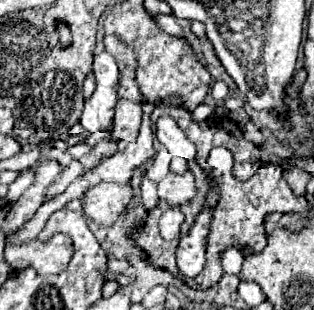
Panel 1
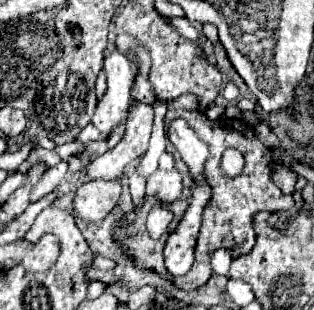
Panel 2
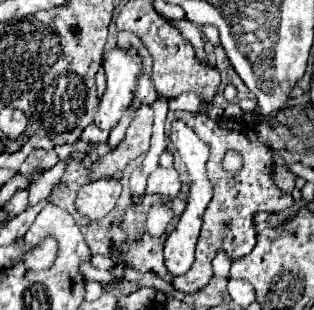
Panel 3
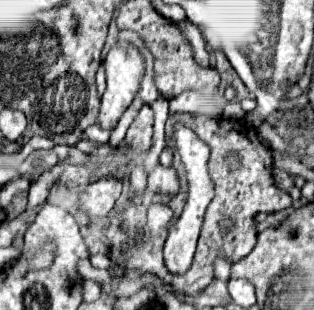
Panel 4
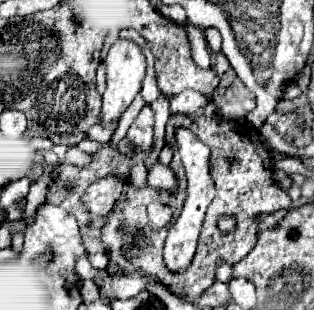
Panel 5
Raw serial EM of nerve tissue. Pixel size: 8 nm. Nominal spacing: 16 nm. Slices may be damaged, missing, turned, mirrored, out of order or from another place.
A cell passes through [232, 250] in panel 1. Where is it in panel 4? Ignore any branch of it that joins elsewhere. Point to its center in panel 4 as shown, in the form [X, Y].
[222, 265]

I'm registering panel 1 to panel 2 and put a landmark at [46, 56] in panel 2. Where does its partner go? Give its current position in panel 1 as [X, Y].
[34, 55]

